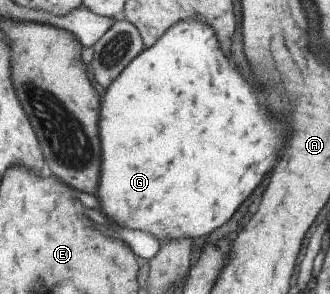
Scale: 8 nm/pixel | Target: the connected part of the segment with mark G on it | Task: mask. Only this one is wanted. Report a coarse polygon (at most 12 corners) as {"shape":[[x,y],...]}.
{"shape":[[172,25],[99,98],[99,199],[164,242],[221,227],[285,125]]}

